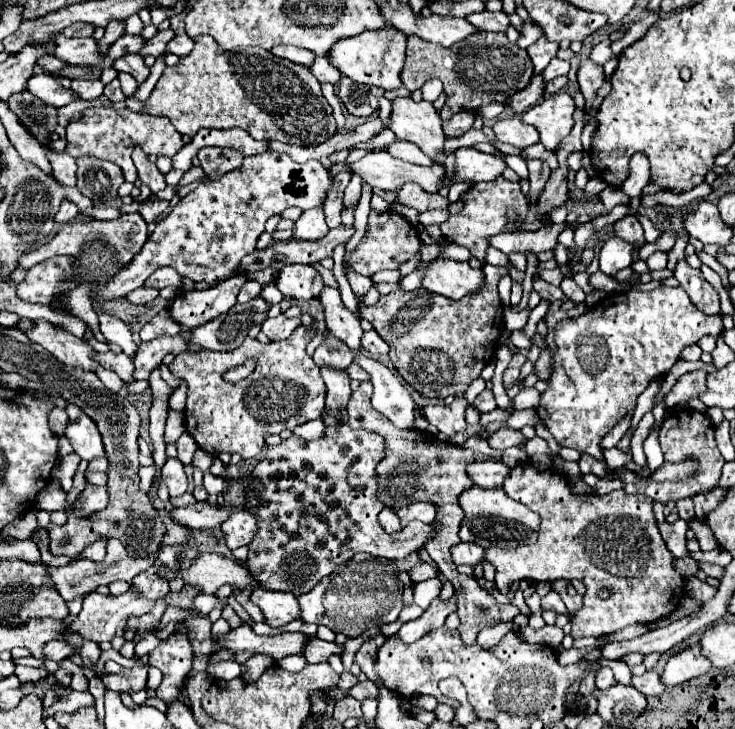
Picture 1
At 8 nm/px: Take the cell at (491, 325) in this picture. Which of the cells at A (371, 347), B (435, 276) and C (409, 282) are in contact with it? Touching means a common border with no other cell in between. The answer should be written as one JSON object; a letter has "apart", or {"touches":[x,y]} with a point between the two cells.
{"A":{"touches":[382,339]},"B":{"touches":[459,298]},"C":{"touches":[409,290]}}

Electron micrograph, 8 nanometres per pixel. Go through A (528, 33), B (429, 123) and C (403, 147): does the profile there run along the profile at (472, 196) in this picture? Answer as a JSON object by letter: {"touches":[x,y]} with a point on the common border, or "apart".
{"A":"apart","B":"apart","C":"apart"}

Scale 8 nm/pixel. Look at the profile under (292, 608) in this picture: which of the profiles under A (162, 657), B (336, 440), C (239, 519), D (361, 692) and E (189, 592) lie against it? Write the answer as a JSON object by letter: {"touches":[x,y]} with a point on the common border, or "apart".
{"A":"apart","B":{"touches":[276,590]},"C":"apart","D":"apart","E":"apart"}

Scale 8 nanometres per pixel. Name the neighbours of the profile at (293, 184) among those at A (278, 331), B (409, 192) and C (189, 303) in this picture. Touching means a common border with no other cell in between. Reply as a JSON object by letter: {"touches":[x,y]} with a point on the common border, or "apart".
{"A":"apart","B":"apart","C":{"touches":[216,282]}}

